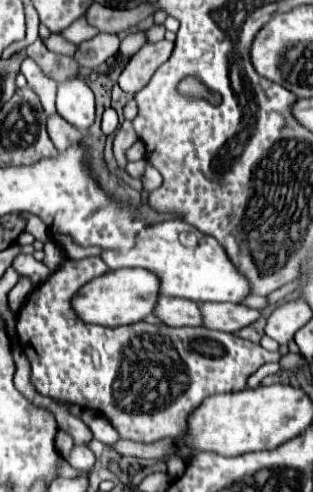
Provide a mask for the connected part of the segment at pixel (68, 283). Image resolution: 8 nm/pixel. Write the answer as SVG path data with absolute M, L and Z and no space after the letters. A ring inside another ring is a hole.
M100 257L86 259L66 259L46 283L38 285L20 307L20 323L16 323L18 339L32 363L32 383L38 393L46 397L58 397L76 403L84 409L94 409L102 413L110 425L118 431L122 439L136 443L154 443L164 437L180 439L186 431L188 415L202 403L202 399L216 393L230 393L246 389L248 377L264 363L280 361L280 351L266 351L264 347L240 339L232 333L212 331L206 327L168 327L168 325L148 325L134 323L124 327L100 327L80 321L68 297L76 293L90 279L104 275L108 271Z

